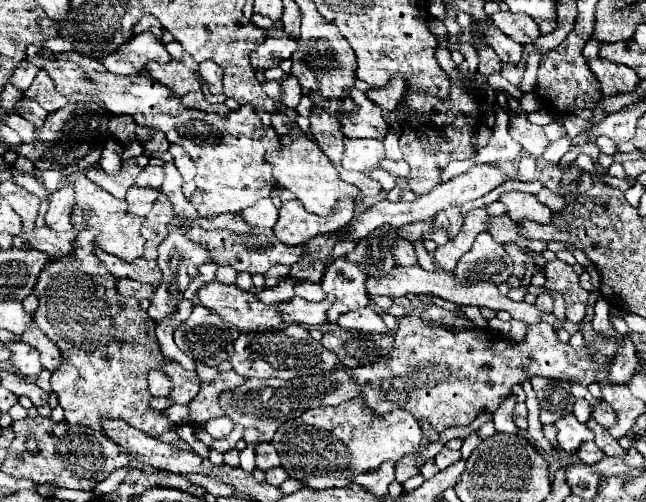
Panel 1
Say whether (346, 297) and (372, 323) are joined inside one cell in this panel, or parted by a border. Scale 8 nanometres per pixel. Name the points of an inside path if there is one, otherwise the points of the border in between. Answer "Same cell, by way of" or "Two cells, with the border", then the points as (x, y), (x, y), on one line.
Two cells, with the border (336, 324), (341, 314), (346, 314), (367, 307)

